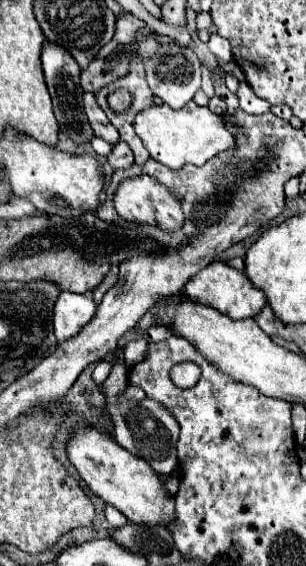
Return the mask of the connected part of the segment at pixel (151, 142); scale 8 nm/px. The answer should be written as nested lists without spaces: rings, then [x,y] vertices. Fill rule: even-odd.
[[[194,101],[182,109],[170,109],[164,103],[152,105],[136,115],[134,131],[150,151],[150,157],[170,169],[180,169],[186,163],[204,165],[214,155],[234,147],[234,137],[226,129],[222,115],[216,115],[208,107],[200,107]]]

